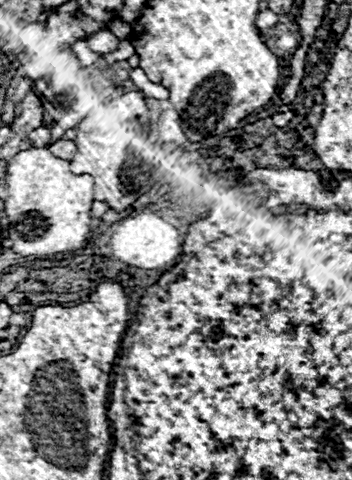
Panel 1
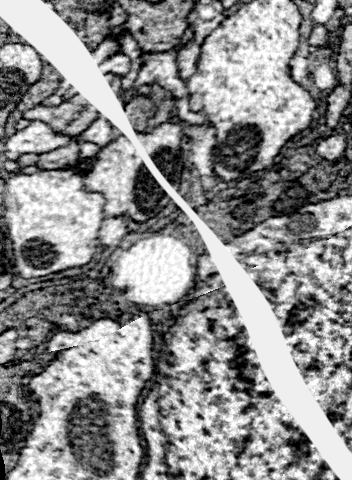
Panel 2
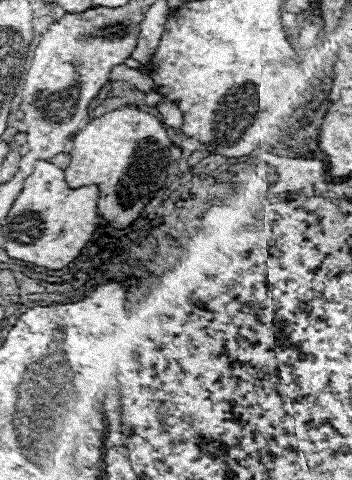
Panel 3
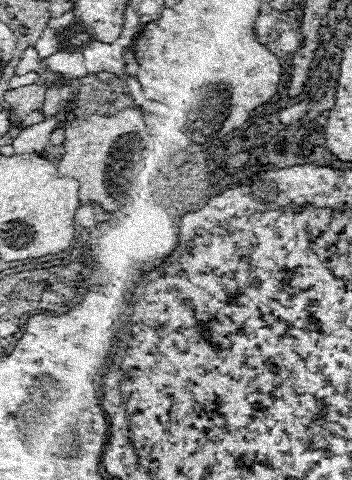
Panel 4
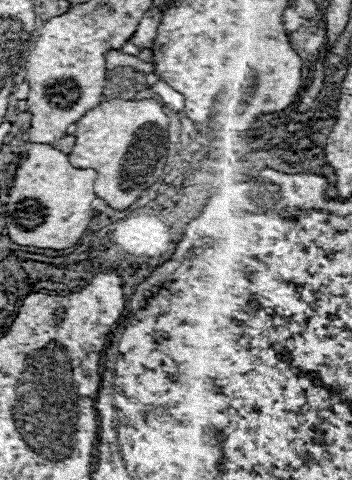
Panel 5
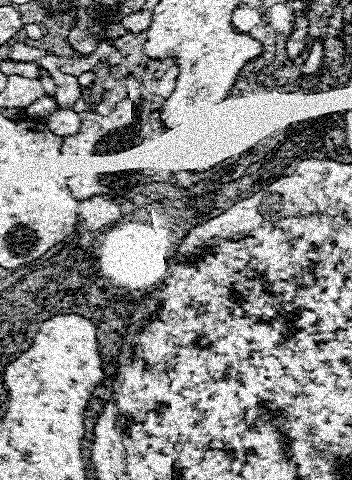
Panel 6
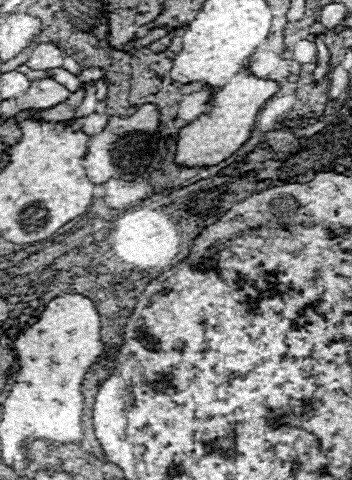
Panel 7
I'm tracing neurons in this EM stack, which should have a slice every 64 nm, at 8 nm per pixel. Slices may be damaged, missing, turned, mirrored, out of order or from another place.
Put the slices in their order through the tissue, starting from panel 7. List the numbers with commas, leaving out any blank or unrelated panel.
7, 6, 2, 4, 1, 5, 3

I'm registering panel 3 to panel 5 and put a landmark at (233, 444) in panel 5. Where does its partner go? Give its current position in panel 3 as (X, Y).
(238, 460)

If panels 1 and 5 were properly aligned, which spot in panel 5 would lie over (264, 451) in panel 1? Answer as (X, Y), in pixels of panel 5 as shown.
(252, 442)

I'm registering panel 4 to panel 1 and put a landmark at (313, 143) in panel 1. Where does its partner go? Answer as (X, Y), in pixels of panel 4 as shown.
(319, 141)

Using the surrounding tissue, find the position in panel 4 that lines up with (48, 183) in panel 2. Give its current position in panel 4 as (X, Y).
(26, 165)

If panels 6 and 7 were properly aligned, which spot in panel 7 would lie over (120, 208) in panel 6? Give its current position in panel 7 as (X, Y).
(133, 192)

